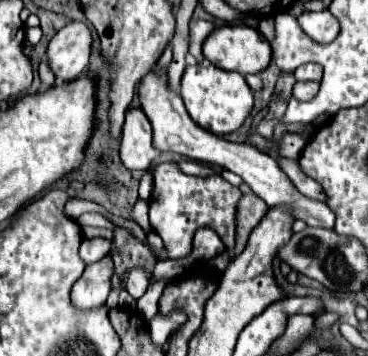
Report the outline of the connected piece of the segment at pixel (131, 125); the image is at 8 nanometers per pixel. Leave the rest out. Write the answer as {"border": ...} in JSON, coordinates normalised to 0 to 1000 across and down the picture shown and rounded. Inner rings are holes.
{"border":[[[353,306],[326,385],[326,452],[348,480],[397,480],[429,447],[429,424],[413,413],[413,351],[386,306]]]}

